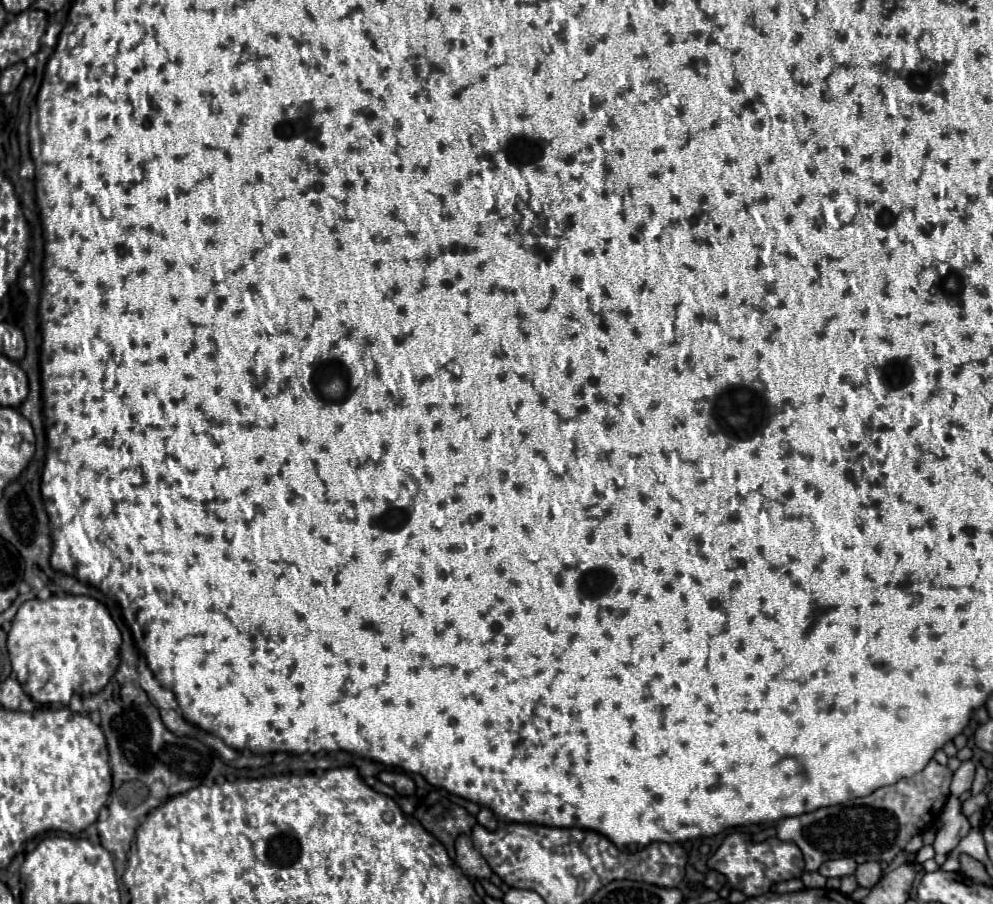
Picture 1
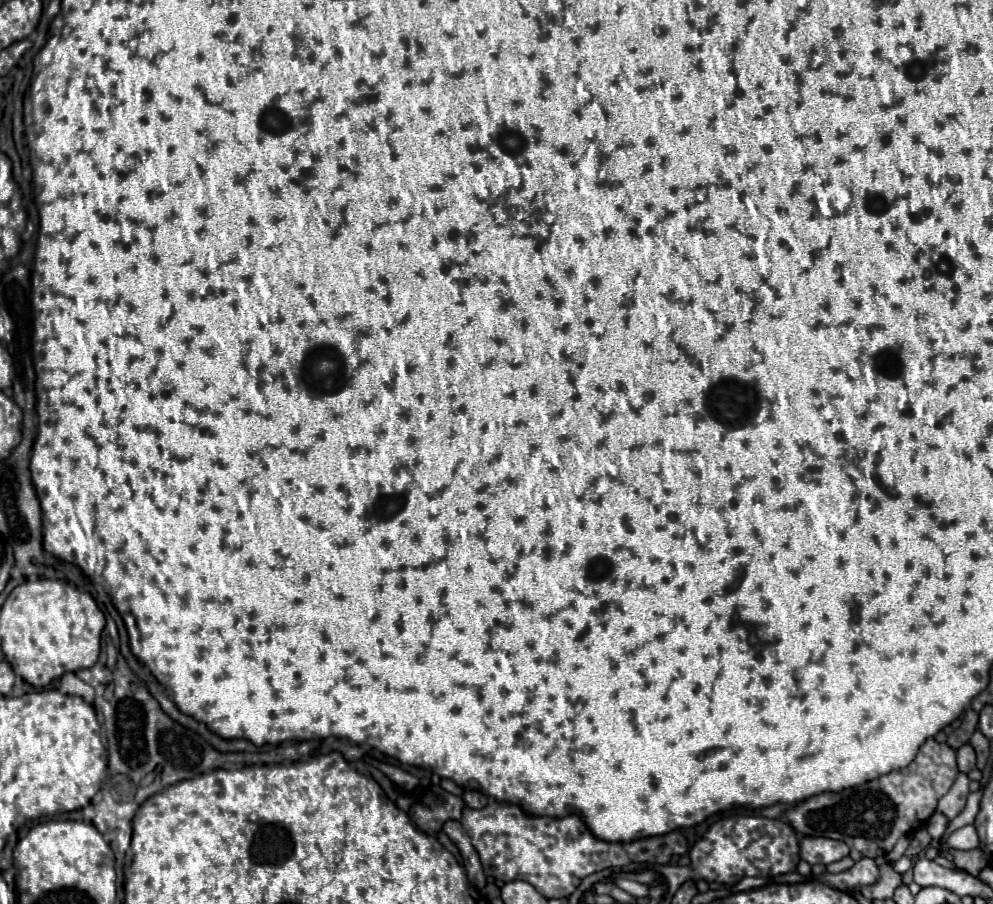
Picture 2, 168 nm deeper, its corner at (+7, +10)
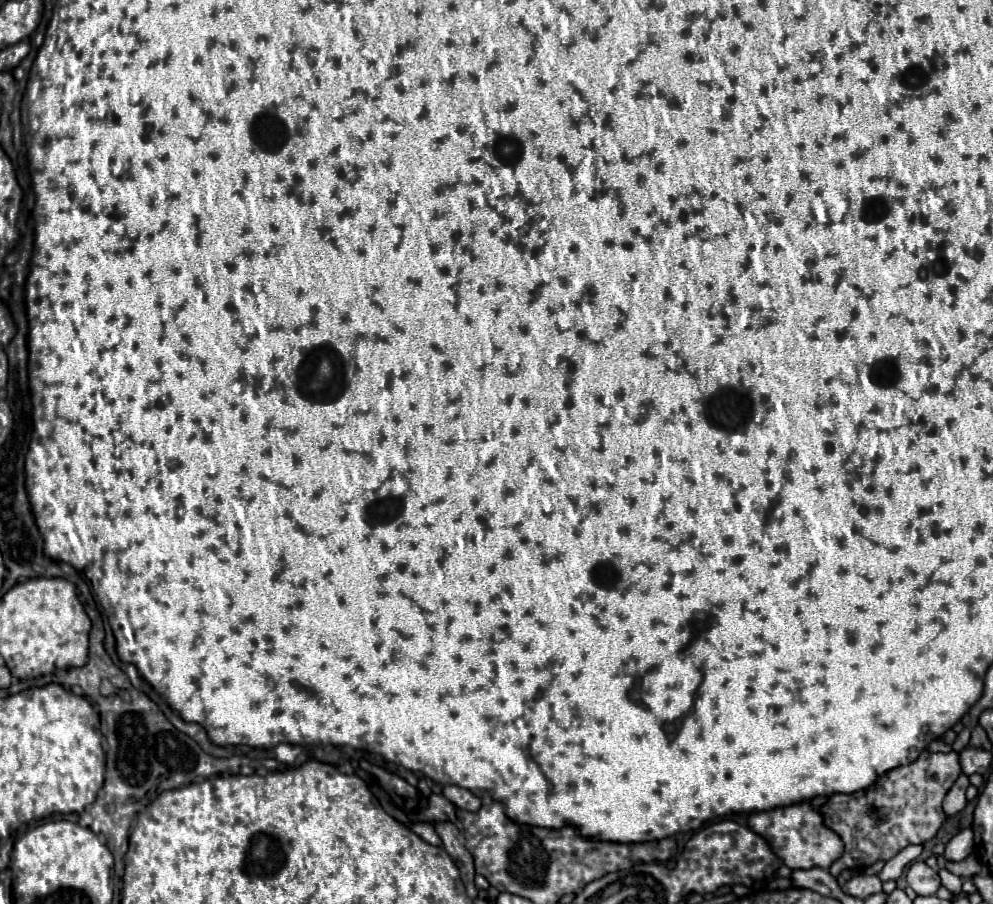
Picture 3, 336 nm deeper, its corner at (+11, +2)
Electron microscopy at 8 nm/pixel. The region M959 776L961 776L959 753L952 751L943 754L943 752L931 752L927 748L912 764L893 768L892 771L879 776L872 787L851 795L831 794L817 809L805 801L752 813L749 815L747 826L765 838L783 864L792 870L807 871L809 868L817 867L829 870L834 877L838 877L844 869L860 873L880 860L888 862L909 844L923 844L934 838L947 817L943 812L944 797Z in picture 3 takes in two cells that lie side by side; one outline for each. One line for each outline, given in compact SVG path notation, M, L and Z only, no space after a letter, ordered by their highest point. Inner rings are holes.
M927 748L912 764L893 768L892 771L879 776L872 787L854 792L851 795L831 794L828 800L817 808L817 811L823 817L824 826L842 839L845 850L842 856L830 867L830 874L838 877L844 869L860 873L880 860L888 862L909 844L929 842L937 835L947 817L943 812L943 800L959 776L961 776L959 753L952 751L943 754L943 752L931 752Z
M807 801L752 813L747 826L765 838L783 864L792 870L807 871L816 867L829 870L845 850L842 839L824 826L820 812Z

